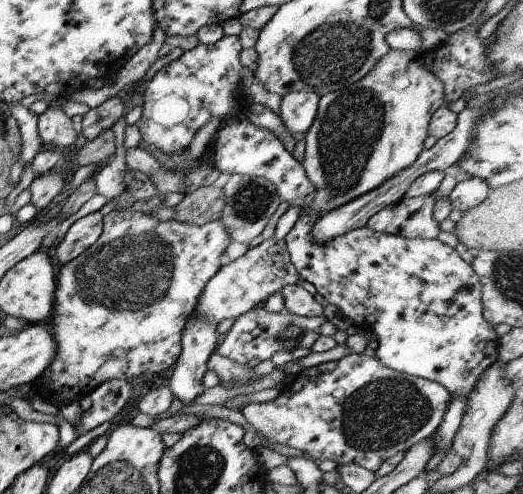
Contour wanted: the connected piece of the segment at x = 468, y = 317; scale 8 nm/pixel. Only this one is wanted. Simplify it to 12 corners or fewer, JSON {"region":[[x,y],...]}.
{"region":[[367,227],[299,277],[383,365],[467,399],[498,361],[483,285],[455,248]]}

